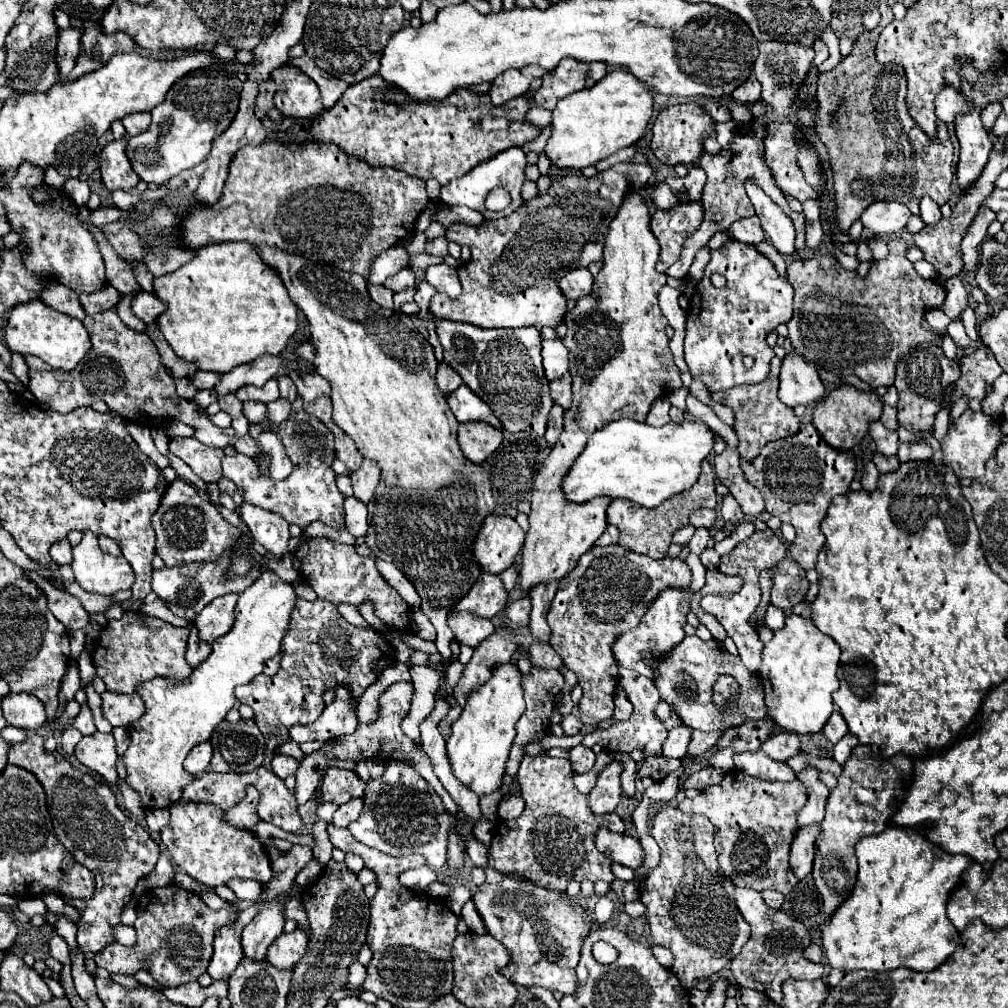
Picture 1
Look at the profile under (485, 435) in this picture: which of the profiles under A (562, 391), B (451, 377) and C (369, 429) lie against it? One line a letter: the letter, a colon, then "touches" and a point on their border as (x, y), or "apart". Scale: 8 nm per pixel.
A: apart
B: apart
C: touches (462, 450)

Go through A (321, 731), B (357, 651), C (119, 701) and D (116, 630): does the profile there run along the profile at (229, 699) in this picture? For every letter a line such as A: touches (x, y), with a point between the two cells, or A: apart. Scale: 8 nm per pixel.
A: apart
B: touches (288, 625)
C: touches (145, 708)
D: touches (165, 678)

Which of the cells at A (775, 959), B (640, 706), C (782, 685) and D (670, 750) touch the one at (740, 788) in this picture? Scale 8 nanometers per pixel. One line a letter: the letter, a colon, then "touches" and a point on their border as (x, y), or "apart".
A: touches (749, 888)
B: apart
C: apart
D: apart

